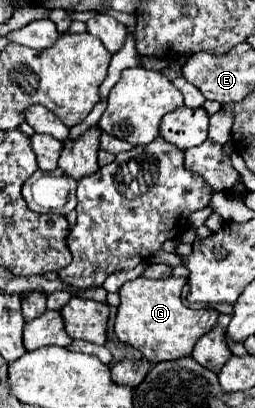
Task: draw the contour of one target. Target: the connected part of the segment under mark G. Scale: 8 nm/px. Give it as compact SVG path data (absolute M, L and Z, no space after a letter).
M137 277L127 281L119 289L121 305L115 317L115 335L133 347L139 347L149 361L171 361L191 355L193 345L203 333L209 333L217 321L215 309L189 309L181 298L183 285L187 280L182 277L147 279Z

